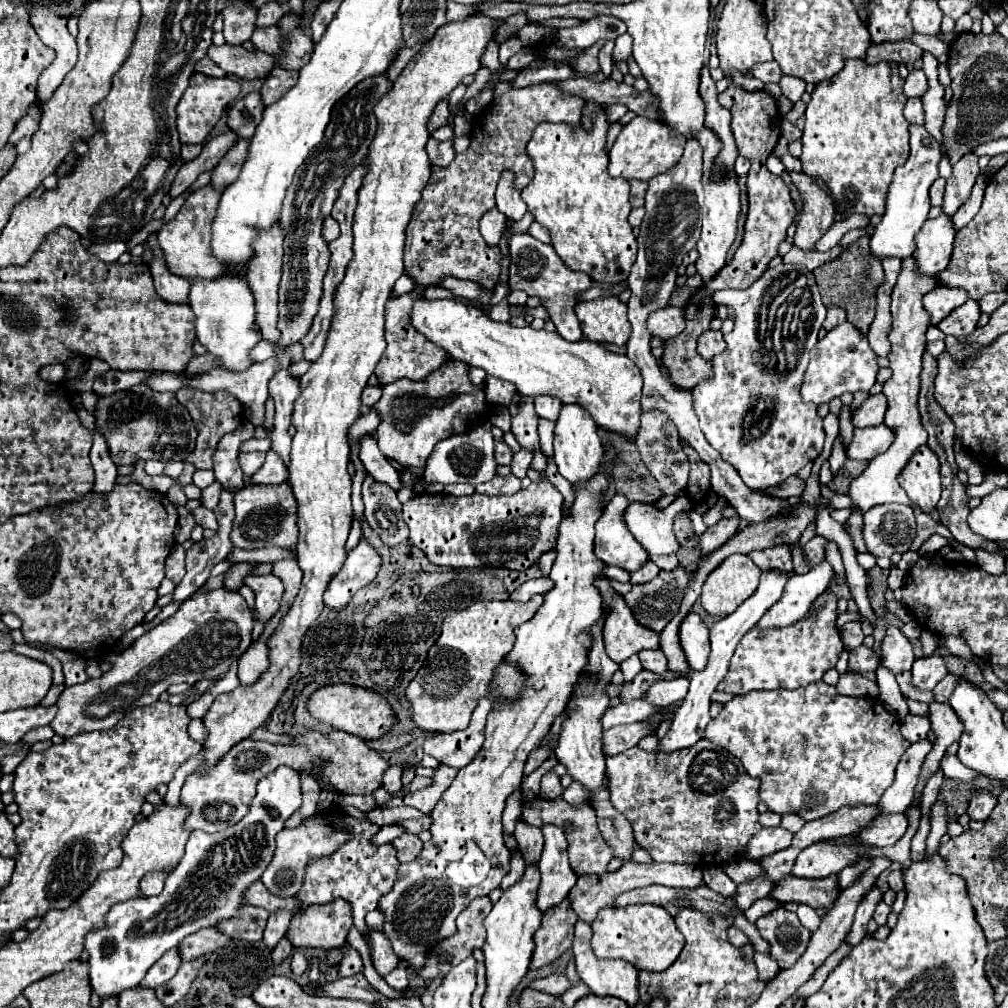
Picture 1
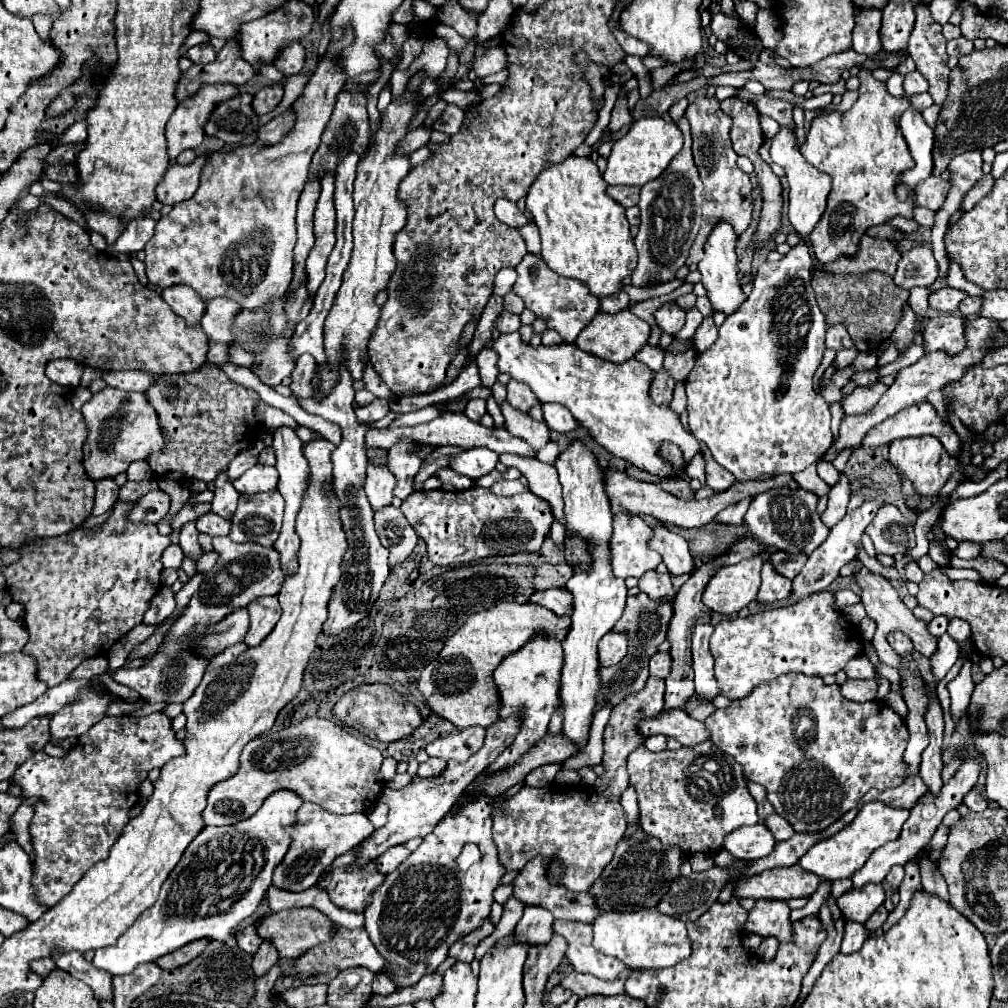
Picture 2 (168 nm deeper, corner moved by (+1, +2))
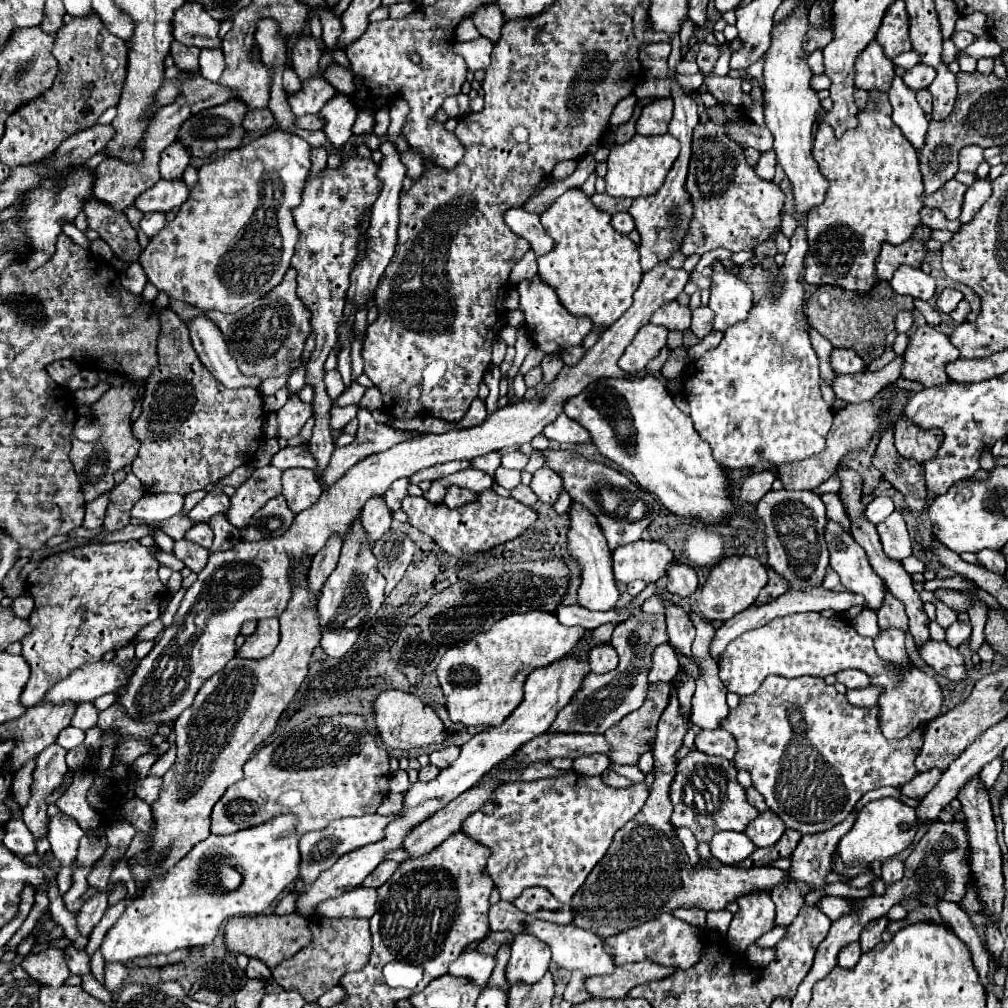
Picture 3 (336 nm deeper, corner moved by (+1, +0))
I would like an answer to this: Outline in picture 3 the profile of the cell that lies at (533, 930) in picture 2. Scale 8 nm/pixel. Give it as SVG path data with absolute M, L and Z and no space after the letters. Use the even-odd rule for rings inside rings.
M517 934L511 946L511 958L507 964L507 982L535 984L543 978L551 962L551 950L529 934Z

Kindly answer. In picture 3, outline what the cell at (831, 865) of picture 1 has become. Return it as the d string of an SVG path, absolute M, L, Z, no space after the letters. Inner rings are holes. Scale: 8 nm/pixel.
M879 798L863 806L853 824L853 830L849 830L849 834L845 834L845 838L841 838L841 842L837 844L835 856L841 858L845 864L851 864L853 860L863 860L871 864L873 860L893 858L895 854L901 854L905 848L911 846L919 826L921 824L917 822L915 808L907 806L899 798Z

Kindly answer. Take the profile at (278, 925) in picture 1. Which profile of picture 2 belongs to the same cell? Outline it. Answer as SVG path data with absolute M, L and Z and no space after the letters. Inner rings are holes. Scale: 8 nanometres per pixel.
M269 940L261 942L257 954L253 956L253 972L255 972L255 976L263 976L277 960L279 960L277 948L273 948L273 944L269 944Z

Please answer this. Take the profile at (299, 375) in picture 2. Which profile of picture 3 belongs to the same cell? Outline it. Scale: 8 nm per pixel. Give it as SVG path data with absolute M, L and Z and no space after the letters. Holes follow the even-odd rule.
M291 396L287 404L277 412L279 420L279 436L289 440L301 432L305 422L311 418L311 404L305 404L299 400L299 396Z

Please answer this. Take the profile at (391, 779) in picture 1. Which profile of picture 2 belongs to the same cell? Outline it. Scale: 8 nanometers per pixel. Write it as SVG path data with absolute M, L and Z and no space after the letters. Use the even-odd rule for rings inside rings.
M385 758L383 766L381 766L381 774L383 774L385 782L391 782L397 774L397 760L395 758Z

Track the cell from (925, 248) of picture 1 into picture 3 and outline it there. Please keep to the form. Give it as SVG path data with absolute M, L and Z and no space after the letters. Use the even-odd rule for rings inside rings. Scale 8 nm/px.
M901 266L889 280L889 286L897 294L907 294L913 298L921 298L925 302L929 302L935 294L935 280L923 270L911 266Z

